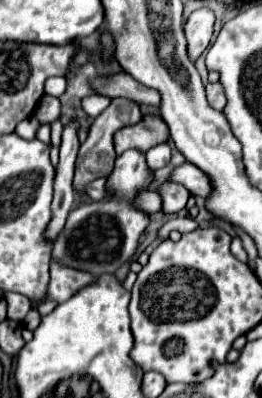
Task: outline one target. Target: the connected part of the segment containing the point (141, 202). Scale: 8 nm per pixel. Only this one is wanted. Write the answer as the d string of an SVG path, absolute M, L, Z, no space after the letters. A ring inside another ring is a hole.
M148 189L148 191L138 193L138 195L136 195L136 199L134 199L132 203L134 203L138 209L146 211L146 213L154 213L154 211L158 211L158 209L160 209L160 195L158 195L156 191Z

